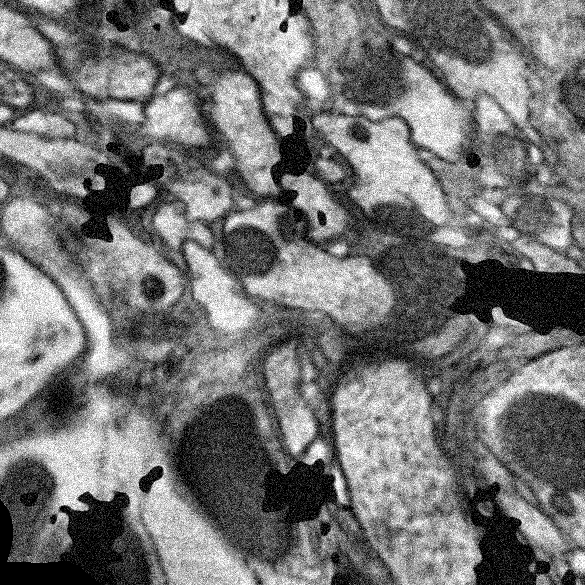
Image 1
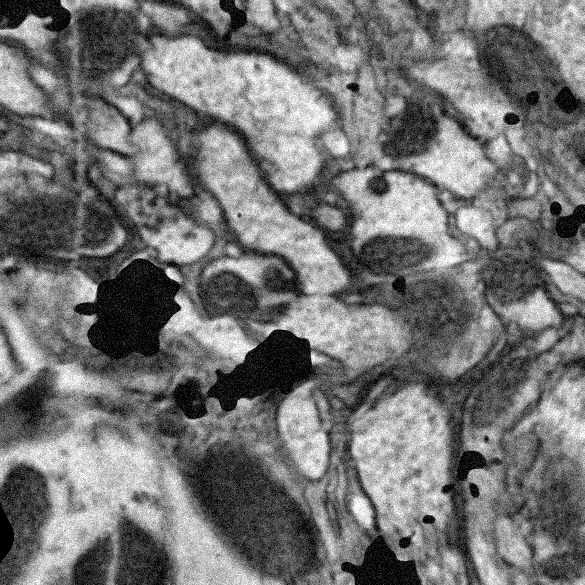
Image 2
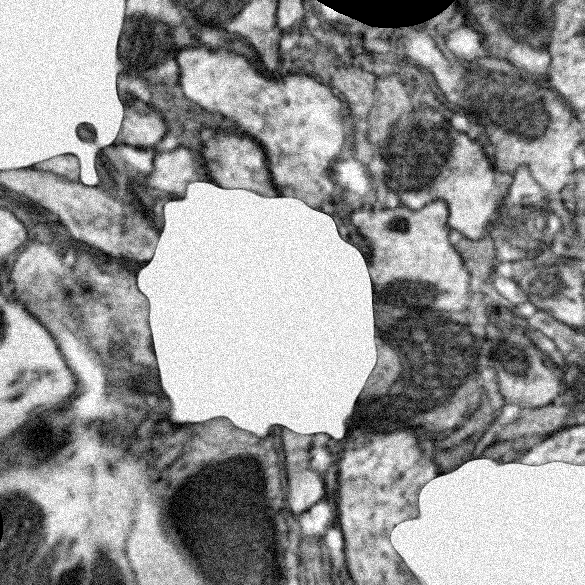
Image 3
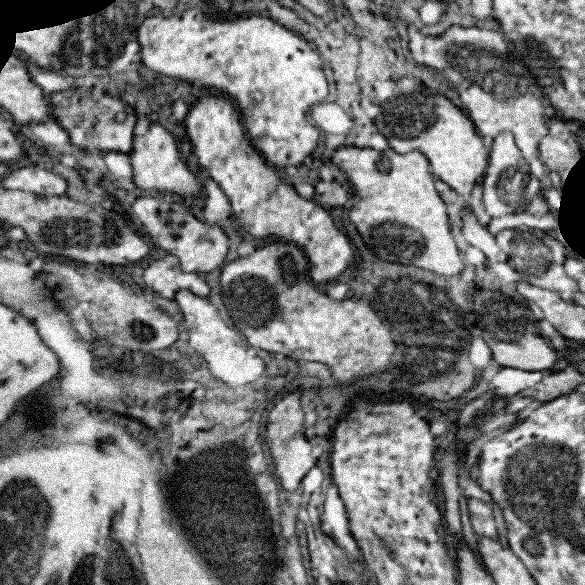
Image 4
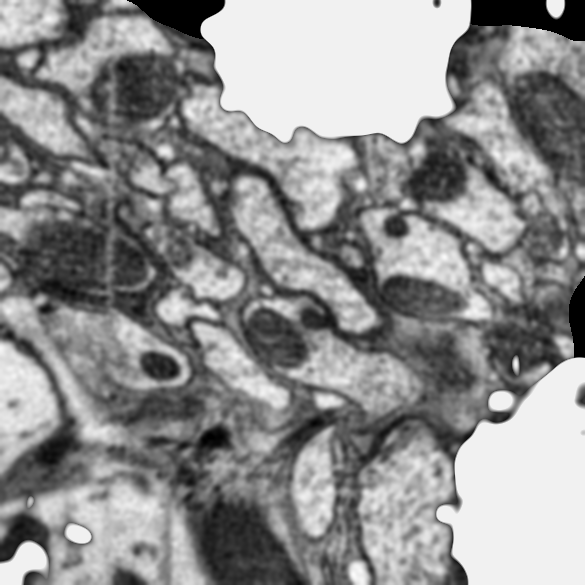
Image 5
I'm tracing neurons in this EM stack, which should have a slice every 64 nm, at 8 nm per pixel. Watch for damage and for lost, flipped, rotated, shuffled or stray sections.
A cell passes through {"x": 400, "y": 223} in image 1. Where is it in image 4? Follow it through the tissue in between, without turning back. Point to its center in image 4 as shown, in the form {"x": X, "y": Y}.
{"x": 398, "y": 209}

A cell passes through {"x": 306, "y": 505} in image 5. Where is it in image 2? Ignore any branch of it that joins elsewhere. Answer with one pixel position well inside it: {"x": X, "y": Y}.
{"x": 308, "y": 445}

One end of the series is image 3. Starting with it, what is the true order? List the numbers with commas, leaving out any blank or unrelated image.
3, 1, 4, 2, 5

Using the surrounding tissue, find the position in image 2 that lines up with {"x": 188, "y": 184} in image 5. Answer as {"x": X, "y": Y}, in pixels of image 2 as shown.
{"x": 158, "y": 143}

